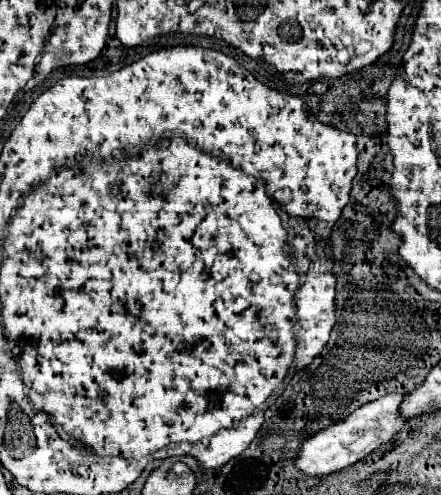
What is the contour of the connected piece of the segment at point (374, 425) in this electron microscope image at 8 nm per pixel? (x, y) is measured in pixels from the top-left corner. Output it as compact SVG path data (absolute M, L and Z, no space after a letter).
M387 394L375 402L369 402L349 414L347 418L315 432L307 440L301 442L297 456L295 456L295 468L303 472L305 476L329 476L333 472L339 472L365 456L369 456L373 450L377 450L381 444L393 440L393 436L403 428L405 420L397 414L397 408L401 404L401 394Z

